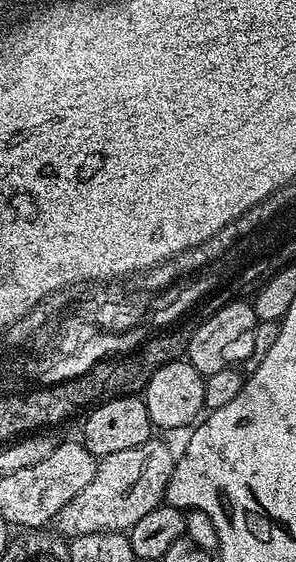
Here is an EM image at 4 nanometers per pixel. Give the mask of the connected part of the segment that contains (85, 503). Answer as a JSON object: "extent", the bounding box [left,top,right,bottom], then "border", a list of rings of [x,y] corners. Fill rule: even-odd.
{"extent":[54,438,176,538],"border":[[[158,438],[133,446],[133,450],[121,450],[121,454],[102,457],[93,482],[55,515],[54,531],[64,538],[98,532],[126,533],[138,520],[145,518],[149,510],[164,503],[171,476],[176,472],[176,461],[176,453],[171,453],[170,446],[162,444]]]}

